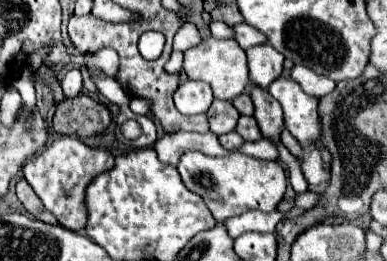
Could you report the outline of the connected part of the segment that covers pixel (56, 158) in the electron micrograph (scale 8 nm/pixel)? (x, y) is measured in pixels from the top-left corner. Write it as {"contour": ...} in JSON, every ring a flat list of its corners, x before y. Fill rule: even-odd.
{"contour":[[61,136,55,138,41,154,29,158,23,166,23,176,41,198,43,206,55,214,57,222,69,230,83,230,87,224,87,206,85,206,85,190,95,180,97,174,111,170,115,158,105,148,91,148,83,144,79,138]]}

